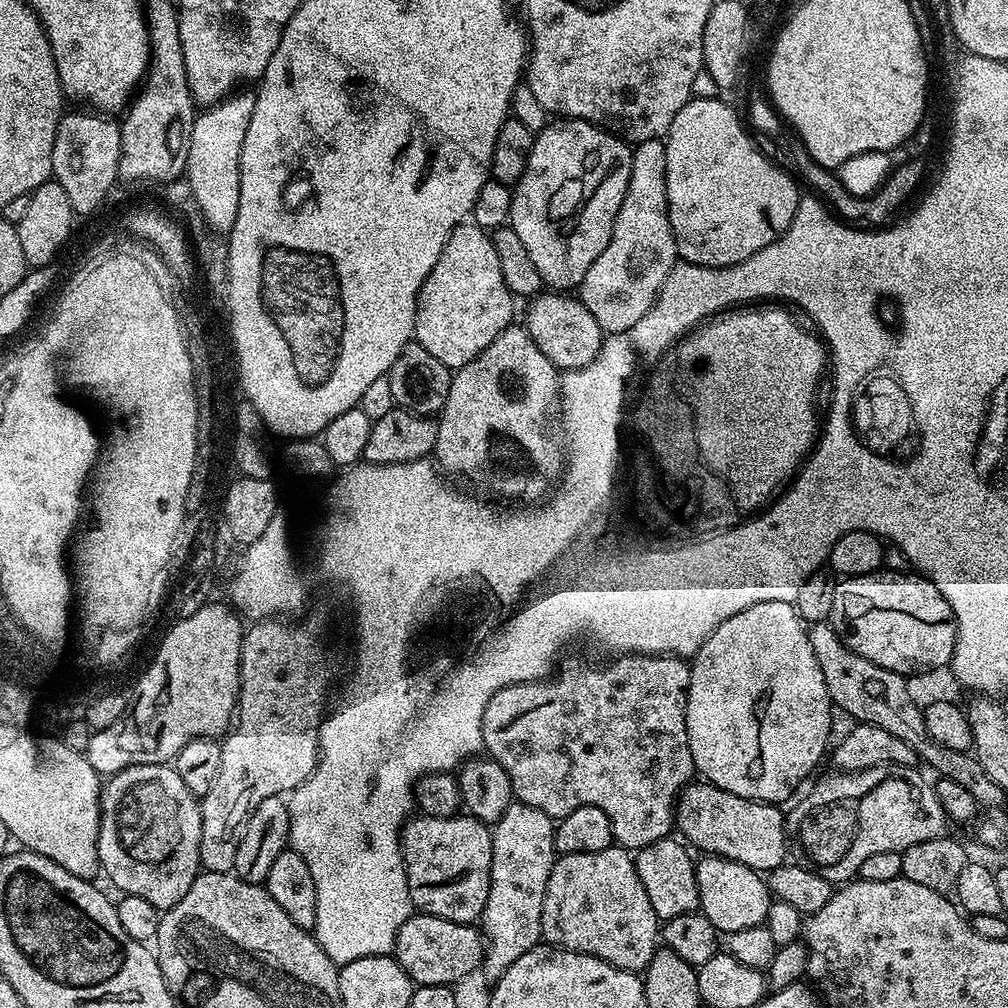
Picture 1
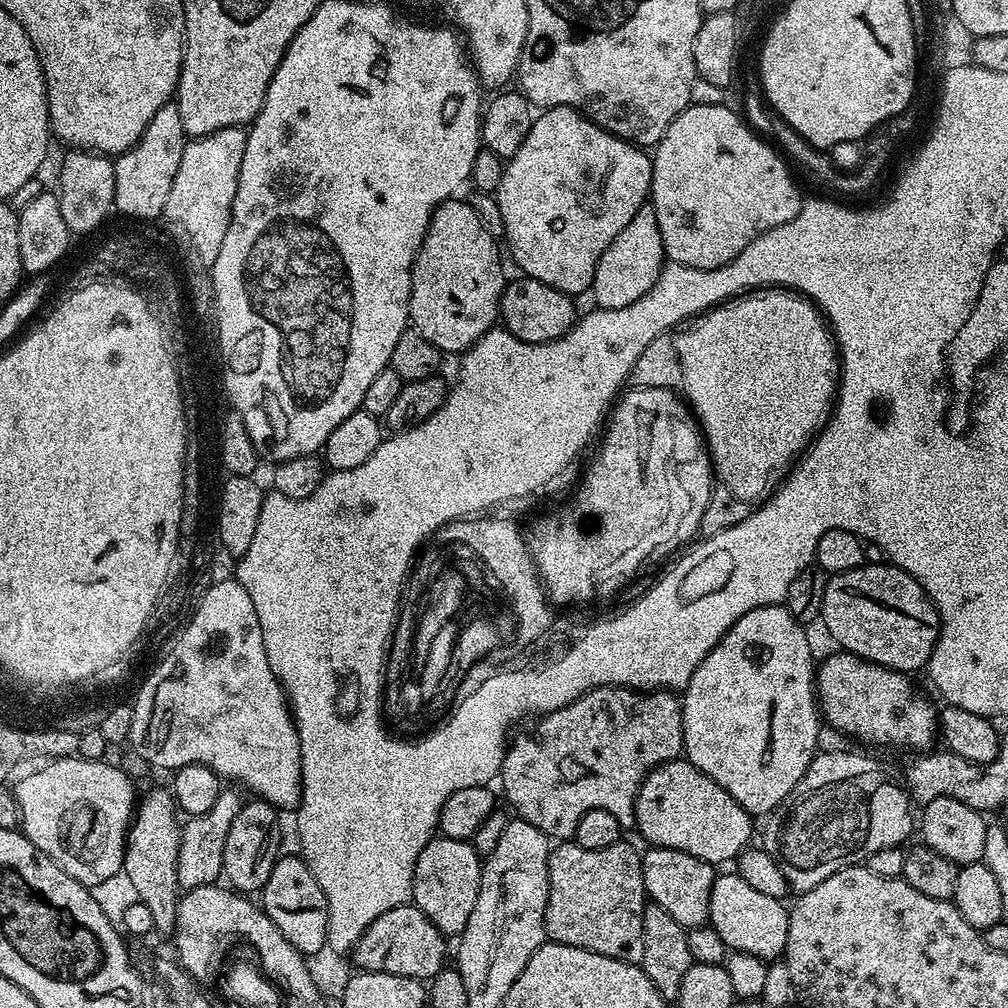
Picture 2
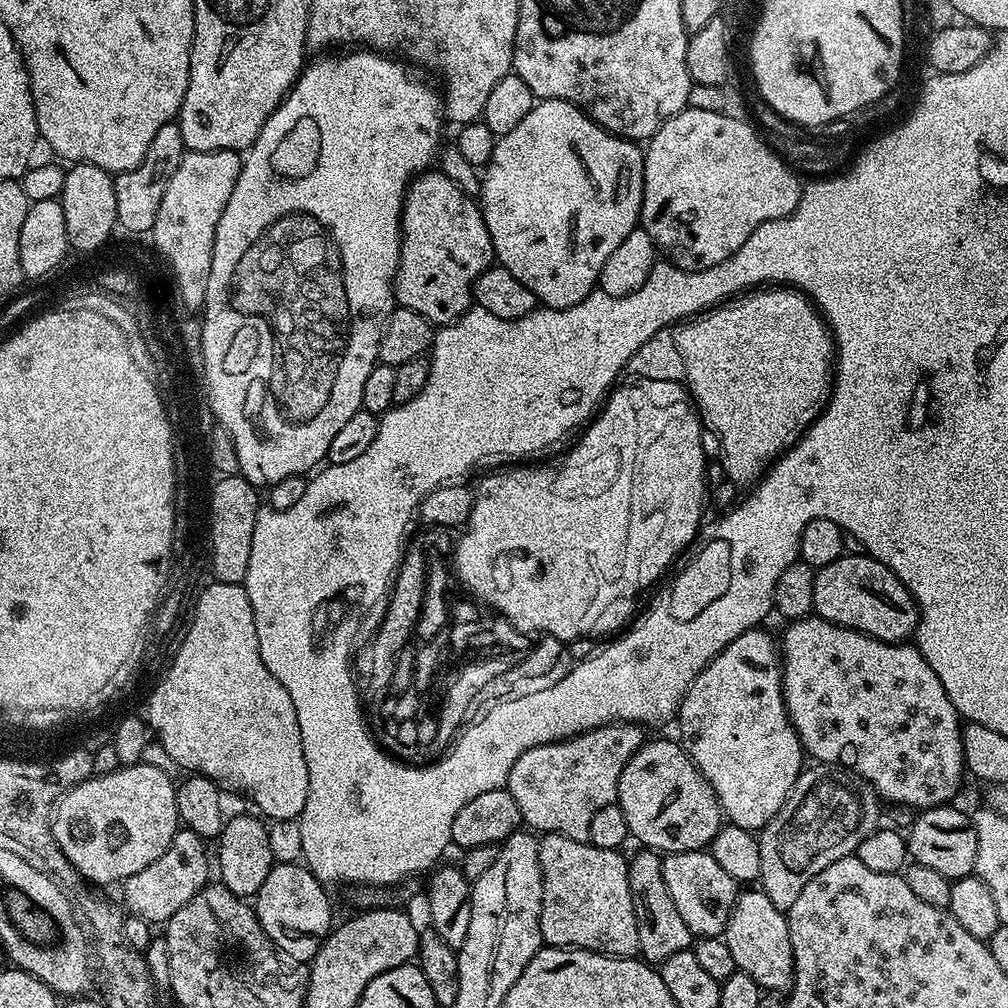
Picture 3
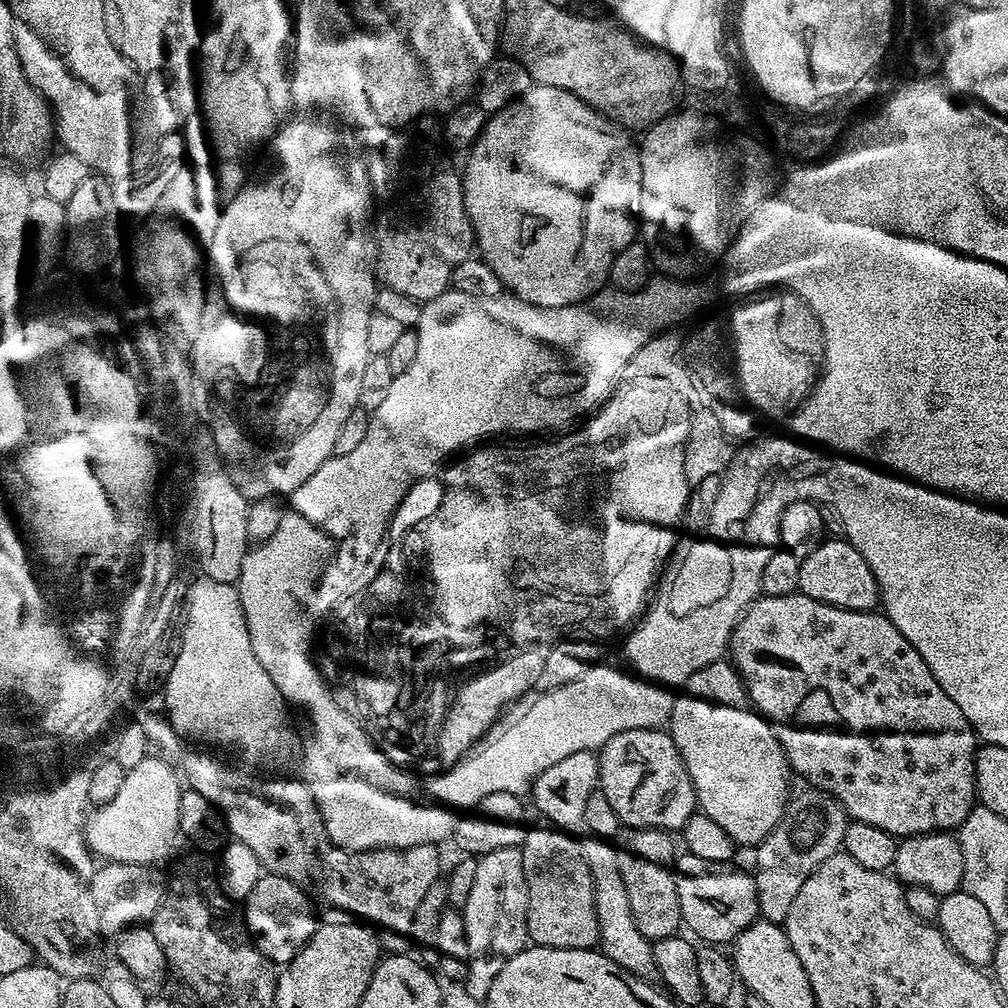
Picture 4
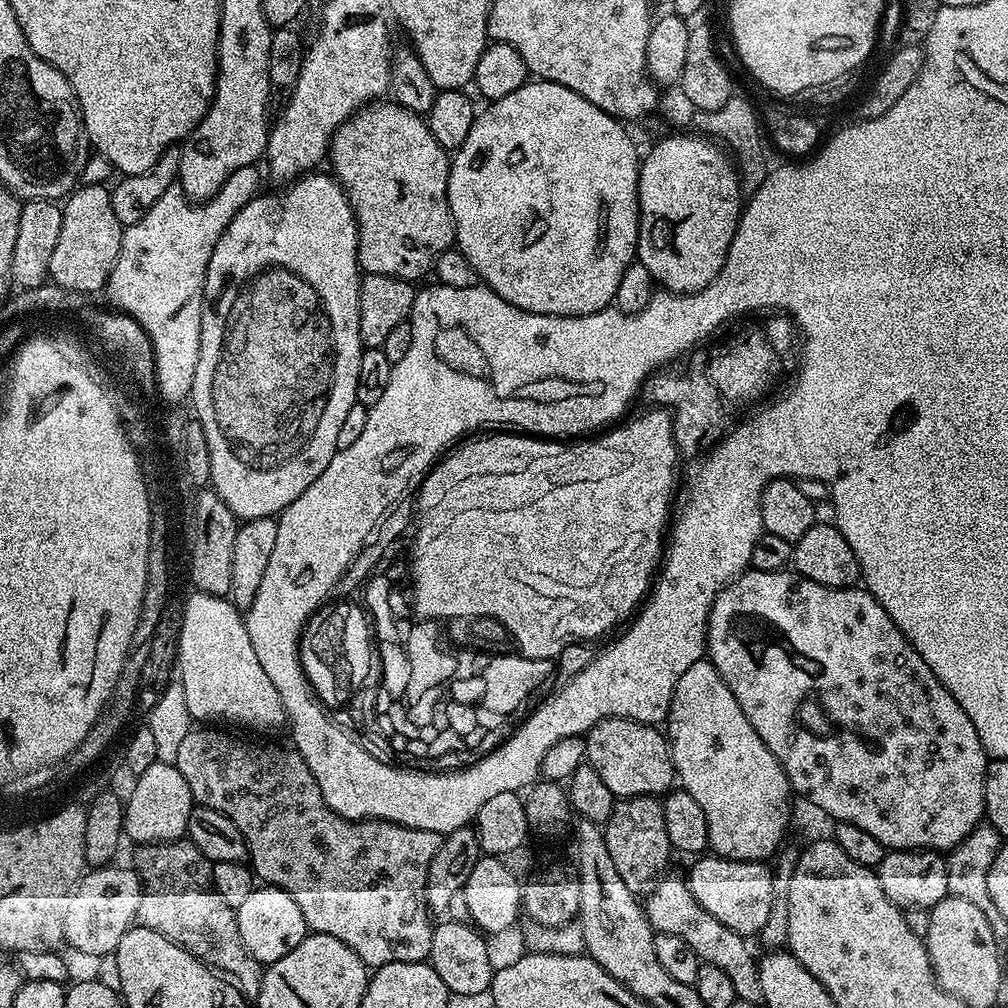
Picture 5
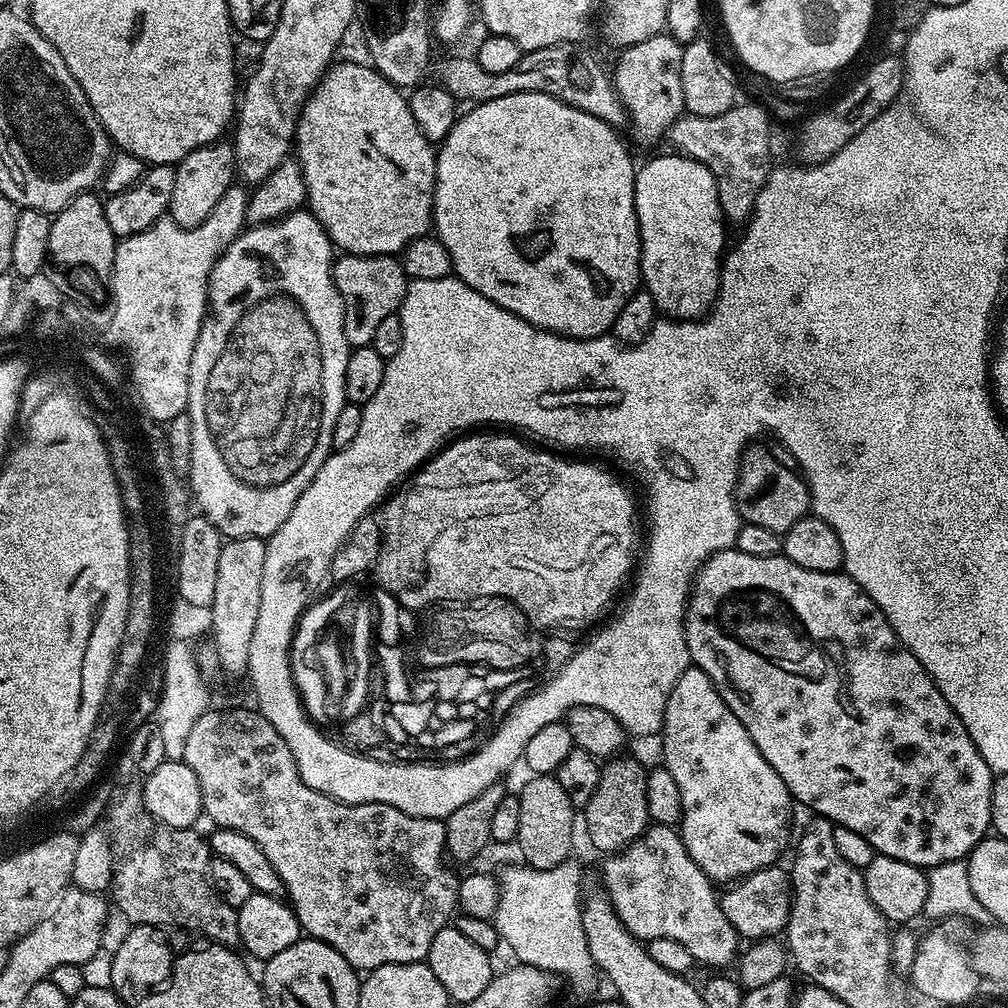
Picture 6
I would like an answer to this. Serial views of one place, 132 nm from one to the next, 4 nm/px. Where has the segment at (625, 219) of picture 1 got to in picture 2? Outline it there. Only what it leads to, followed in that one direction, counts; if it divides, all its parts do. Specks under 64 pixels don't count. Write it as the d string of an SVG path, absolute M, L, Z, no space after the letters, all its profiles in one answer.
M645 206L630 218L630 222L619 232L618 238L606 246L606 254L598 258L598 270L594 270L594 278L590 296L596 299L596 308L621 308L630 306L658 282L658 274L666 263L662 246L662 230L658 230L658 218L654 218L651 206Z

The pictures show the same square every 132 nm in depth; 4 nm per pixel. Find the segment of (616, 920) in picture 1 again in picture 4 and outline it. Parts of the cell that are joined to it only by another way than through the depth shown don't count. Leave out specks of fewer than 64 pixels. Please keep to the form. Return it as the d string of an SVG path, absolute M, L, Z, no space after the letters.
M555 826L543 827L529 827L524 843L519 847L522 854L522 870L526 874L526 926L529 941L542 948L595 949L600 942L600 930L594 904L594 878L588 859L584 857L581 841L569 833L561 832Z

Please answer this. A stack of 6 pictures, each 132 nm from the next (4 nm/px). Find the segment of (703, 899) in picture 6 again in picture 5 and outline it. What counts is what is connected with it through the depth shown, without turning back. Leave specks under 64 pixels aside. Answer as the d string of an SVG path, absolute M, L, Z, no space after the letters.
M667 876L657 880L650 894L643 897L642 907L648 923L656 932L675 934L677 938L682 938L694 949L694 954L698 954L701 962L718 966L718 970L725 972L730 982L734 982L737 1000L745 1000L753 1006L759 1005L764 995L760 985L758 960L755 955L752 957L748 949L749 941L734 930L722 926L714 914L706 914L706 910L698 906L698 898L694 898L689 890L687 879Z

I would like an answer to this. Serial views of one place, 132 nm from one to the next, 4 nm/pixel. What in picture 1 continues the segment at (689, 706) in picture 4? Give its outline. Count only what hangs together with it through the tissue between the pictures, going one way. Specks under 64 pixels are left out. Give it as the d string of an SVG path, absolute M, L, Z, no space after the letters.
M758 602L738 614L734 618L726 618L710 638L698 649L690 664L690 686L686 698L686 738L690 742L692 761L699 773L707 783L715 788L726 790L730 794L738 794L738 798L747 800L761 800L763 804L779 805L816 767L820 759L825 759L829 751L828 735L832 732L832 712L834 705L828 696L826 678L822 678L822 666L818 666L818 658L814 658L814 646L810 646L808 628L796 612L795 604L786 602Z

